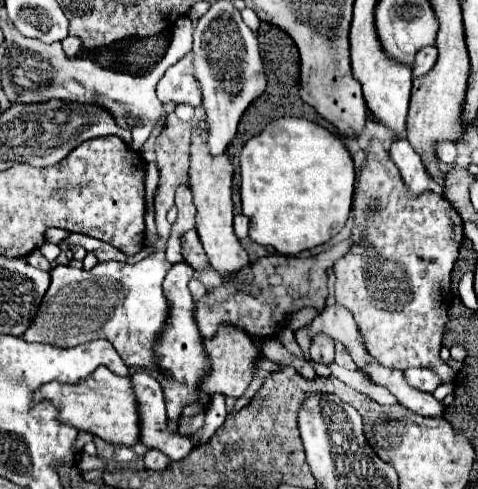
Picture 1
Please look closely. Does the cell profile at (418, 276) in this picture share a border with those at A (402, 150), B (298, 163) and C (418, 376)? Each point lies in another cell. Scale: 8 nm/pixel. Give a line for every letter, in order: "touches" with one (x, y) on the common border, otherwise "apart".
A: touches (404, 183)
B: touches (353, 195)
C: touches (426, 368)

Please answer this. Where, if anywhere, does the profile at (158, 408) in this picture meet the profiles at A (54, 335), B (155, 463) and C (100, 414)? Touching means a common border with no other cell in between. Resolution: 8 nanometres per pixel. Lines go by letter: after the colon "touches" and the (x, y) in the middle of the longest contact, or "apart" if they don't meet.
A: touches (149, 371)
B: touches (161, 451)
C: touches (138, 406)

